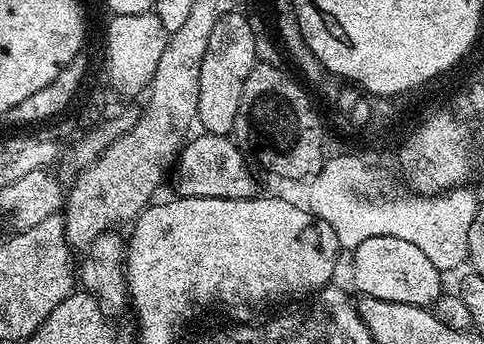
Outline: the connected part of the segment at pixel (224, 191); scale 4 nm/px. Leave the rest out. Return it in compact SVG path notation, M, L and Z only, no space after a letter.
M200 133L200 138L192 137L184 145L174 167L173 178L175 174L174 193L181 198L253 198L256 197L257 190L253 186L247 190L247 182L239 182L249 173L249 166L243 163L245 157L244 151L230 137L222 134Z

